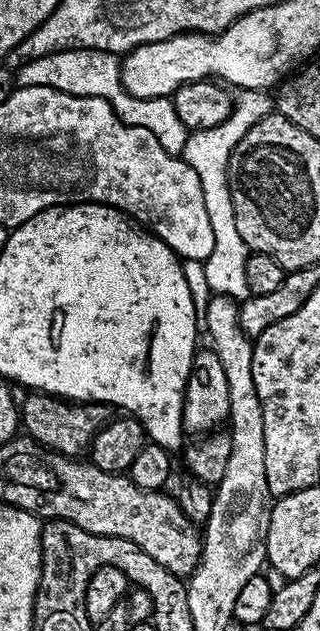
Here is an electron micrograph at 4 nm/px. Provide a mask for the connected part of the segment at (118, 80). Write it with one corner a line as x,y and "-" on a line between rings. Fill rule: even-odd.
68,49
60,53
48,53
48,57
36,57
17,68
18,87
47,87
60,93
72,93
76,97
100,97
112,105
116,117
122,123
148,129
169,155
181,156
186,144
187,129
176,115
173,98
141,99
132,97
122,84
122,64
119,56
100,49

